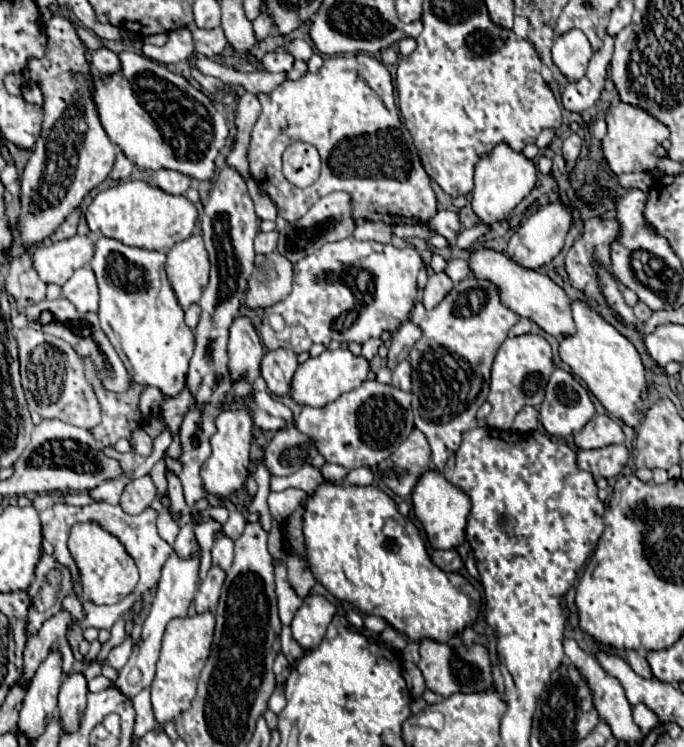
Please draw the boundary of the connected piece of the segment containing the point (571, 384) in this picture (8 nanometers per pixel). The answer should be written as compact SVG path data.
M557 368L549 378L549 384L545 388L545 400L541 404L541 424L547 430L547 434L551 436L577 434L593 416L595 416L595 406L589 398L587 388L583 388L569 372Z

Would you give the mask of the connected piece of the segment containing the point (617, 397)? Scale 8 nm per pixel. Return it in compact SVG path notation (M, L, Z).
M573 300L571 312L575 320L575 334L559 340L561 360L587 384L609 414L621 418L627 426L639 424L643 416L641 392L645 388L645 366L641 364L639 352L601 314L591 310L587 302Z

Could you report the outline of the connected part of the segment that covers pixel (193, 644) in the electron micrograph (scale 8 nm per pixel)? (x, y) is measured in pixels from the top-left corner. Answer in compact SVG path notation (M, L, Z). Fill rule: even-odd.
M211 612L177 618L167 624L167 630L161 642L159 660L157 660L155 678L151 684L151 704L157 720L157 730L163 730L165 722L175 720L181 712L191 708L191 700L195 698L195 692L197 692L199 674L211 650L213 628L215 628L215 618Z

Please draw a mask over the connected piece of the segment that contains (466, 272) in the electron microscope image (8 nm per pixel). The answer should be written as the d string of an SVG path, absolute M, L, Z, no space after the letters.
M453 258L447 262L447 268L445 268L445 274L453 280L453 282L459 282L467 276L471 276L471 270L469 270L469 264L467 260L461 260L461 258Z

